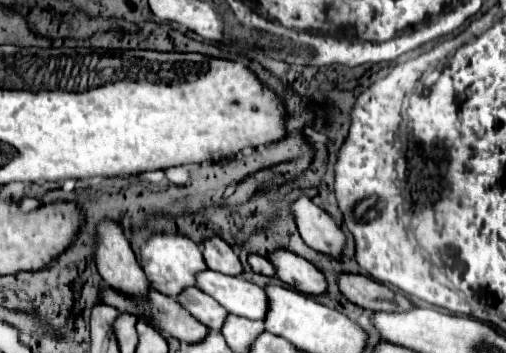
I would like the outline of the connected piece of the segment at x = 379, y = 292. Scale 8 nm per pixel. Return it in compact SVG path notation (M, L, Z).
M340 272L336 274L336 284L344 298L366 310L406 310L406 306L412 306L402 294L396 294L362 274Z

